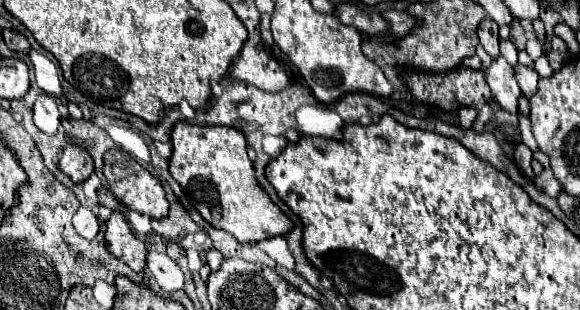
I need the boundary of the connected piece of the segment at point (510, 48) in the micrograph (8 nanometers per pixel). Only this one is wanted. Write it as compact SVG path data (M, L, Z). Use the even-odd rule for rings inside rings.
M501 40L501 56L511 64L515 66L517 64L517 48L511 40Z

